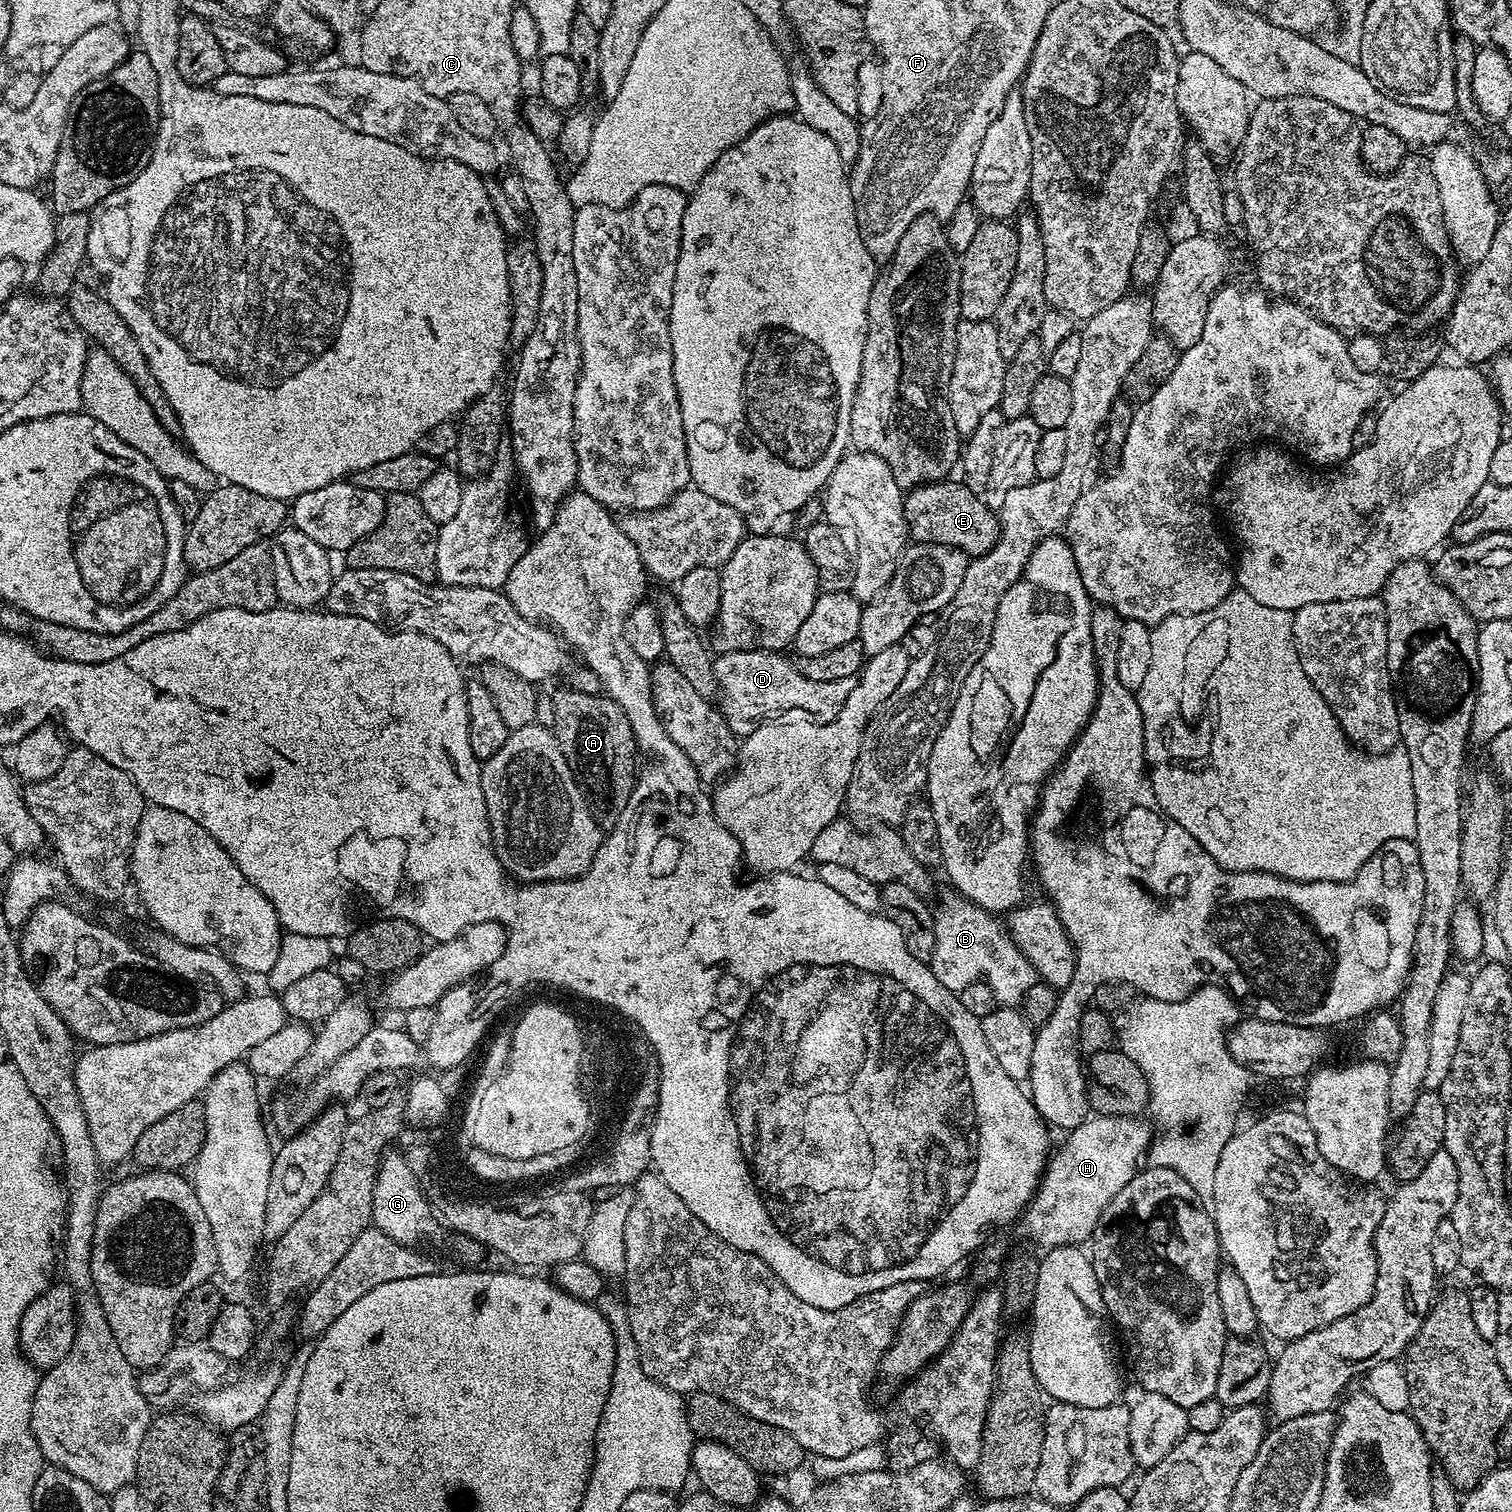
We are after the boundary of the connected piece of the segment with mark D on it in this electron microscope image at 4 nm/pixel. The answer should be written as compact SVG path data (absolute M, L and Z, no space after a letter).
M734 650L733 652L722 652L719 653L713 659L712 669L714 670L714 678L716 679L716 690L718 693L718 707L720 713L726 718L726 722L730 726L730 730L738 738L749 736L753 730L755 730L760 724L771 721L779 712L792 712L788 714L799 714L801 717L814 720L818 724L825 724L831 720L835 720L838 710L842 710L842 706L846 702L846 698L850 698L850 690L854 690L856 685L853 677L838 678L836 682L810 682L810 678L802 678L802 674L798 674L795 663L791 659L787 660L787 655L778 652L763 652L762 650Z

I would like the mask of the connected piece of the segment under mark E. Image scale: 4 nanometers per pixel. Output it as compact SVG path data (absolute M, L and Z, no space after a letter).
M952 478L913 487L904 497L904 517L908 523L908 535L915 543L945 544L969 558L986 554L1000 533L999 515L977 493Z

